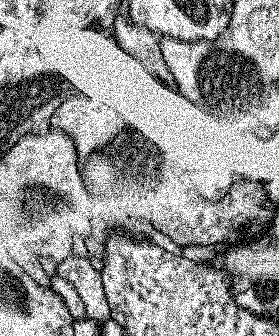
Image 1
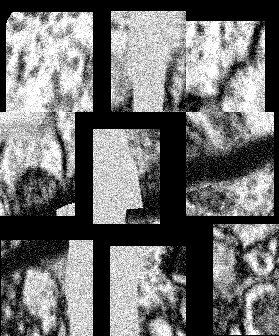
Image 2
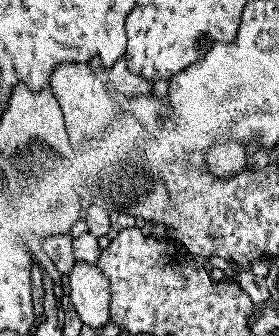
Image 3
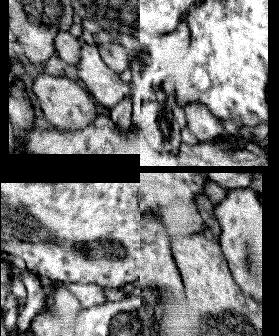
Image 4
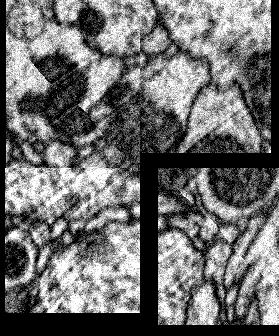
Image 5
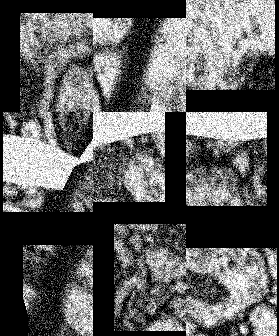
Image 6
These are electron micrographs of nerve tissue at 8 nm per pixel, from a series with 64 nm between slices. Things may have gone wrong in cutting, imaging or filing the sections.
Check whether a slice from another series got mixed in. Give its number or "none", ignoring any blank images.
none

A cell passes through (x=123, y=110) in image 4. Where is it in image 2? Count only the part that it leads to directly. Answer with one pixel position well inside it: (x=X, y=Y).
(x=32, y=335)

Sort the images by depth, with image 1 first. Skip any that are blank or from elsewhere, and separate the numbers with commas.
1, 5, 3, 2, 6, 4

